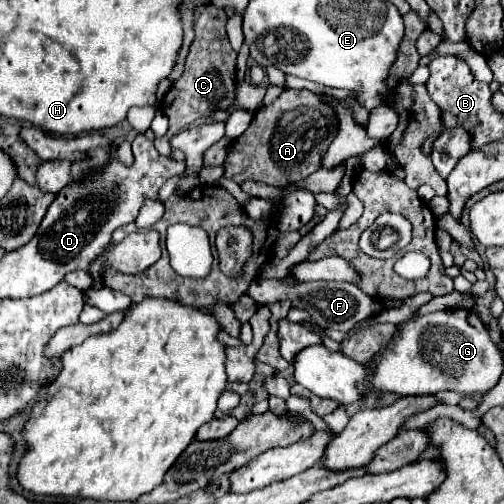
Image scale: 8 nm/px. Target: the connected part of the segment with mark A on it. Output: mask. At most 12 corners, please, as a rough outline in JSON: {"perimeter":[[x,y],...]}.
{"perimeter":[[285,89],[229,145],[225,177],[287,187],[319,169],[337,117]]}

